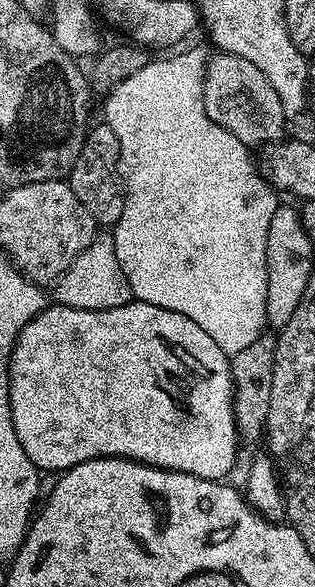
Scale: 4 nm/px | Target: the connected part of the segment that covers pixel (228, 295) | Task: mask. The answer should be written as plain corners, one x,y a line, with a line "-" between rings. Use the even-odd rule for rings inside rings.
161,56
151,60
135,76
127,76
118,82
112,90
108,91
105,102
104,121
115,132
121,149
121,169
125,183
125,203
123,204
123,216
112,227
113,242
108,238
108,233
98,233
97,237
89,243
89,247
75,259
64,274
57,279
56,301
62,306
71,308
83,308
84,310
106,310
115,308
118,304
126,301
132,295
138,302
155,304
155,308
167,308
171,312
179,312
179,316
187,316
187,320
195,320
223,352
232,356
235,352
243,352
247,344
251,344
256,338
262,337
266,329
265,305
267,304
267,268
265,267
265,253
267,252
267,236
271,216
277,211
279,205
278,191
270,186
260,169
253,167
249,159
250,147
245,146
227,128
215,124
205,114
205,86
193,84
193,72
169,72
169,56

